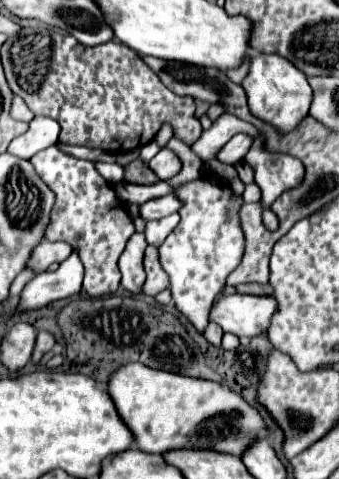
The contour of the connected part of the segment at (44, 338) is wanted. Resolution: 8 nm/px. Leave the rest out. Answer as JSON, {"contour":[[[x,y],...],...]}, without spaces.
{"contour":[[[40,331],[38,337],[36,337],[36,347],[34,347],[34,353],[32,353],[32,363],[38,365],[42,355],[46,351],[50,351],[52,347],[54,347],[54,337],[50,333],[46,333],[46,331]]]}

